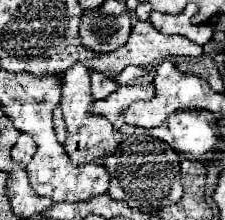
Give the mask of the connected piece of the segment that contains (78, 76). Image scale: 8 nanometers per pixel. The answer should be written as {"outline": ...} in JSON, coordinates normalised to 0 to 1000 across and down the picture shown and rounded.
{"outline":[[[342,282],[316,309],[298,309],[276,345],[284,382],[280,418],[271,418],[271,491],[280,491],[280,545],[298,564],[289,691],[307,700],[307,718],[324,736],[360,745],[360,736],[404,736],[404,718],[449,718],[449,709],[520,691],[529,655],[547,645],[547,609],[529,591],[511,591],[484,564],[484,545],[467,545],[458,527],[431,527],[431,518],[404,509],[404,482],[413,482],[422,445],[404,427],[396,309],[369,282]]]}

